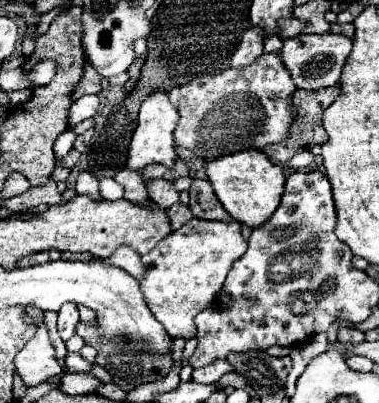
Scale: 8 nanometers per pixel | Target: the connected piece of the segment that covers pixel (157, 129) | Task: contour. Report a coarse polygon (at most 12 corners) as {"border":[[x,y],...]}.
{"border":[[163,88],[139,108],[127,168],[143,170],[177,158],[179,122]]}

